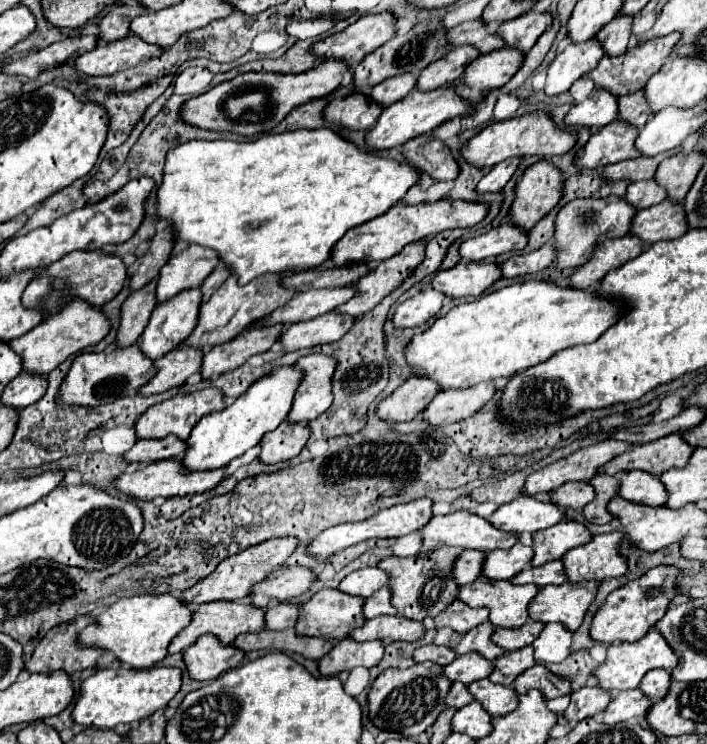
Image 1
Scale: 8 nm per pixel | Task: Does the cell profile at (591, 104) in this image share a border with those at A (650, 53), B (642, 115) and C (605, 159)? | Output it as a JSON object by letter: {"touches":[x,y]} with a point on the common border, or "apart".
{"A":{"touches":[608,91]},"B":{"touches":[617,107]},"C":{"touches":[605,125]}}

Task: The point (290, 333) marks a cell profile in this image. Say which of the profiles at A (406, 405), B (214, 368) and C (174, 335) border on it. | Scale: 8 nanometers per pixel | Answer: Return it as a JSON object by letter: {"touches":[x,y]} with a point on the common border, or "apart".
{"A":"apart","B":{"touches":[281,333]},"C":"apart"}

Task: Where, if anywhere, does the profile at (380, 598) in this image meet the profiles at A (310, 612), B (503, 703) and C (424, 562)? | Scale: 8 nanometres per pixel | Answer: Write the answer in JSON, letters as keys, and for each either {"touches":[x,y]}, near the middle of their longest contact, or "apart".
{"A":{"touches":[362,610]},"B":"apart","C":{"touches":[390,599]}}

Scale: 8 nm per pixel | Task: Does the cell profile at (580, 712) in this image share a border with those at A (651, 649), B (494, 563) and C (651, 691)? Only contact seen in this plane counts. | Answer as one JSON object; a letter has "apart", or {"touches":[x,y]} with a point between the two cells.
{"A":{"touches":[602,689]},"B":"apart","C":"apart"}

